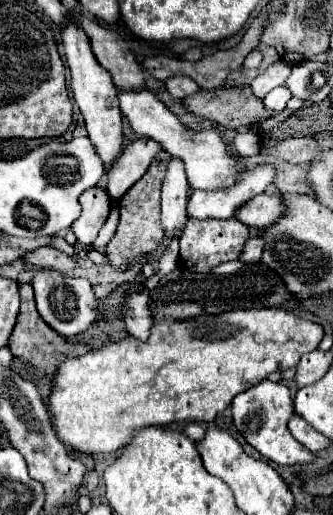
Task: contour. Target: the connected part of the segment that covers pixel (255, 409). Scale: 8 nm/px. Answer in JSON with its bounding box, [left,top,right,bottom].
[232,380,314,464]

